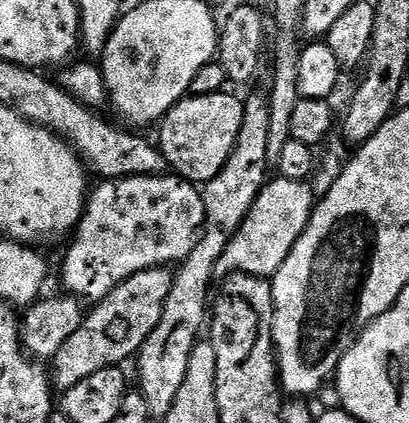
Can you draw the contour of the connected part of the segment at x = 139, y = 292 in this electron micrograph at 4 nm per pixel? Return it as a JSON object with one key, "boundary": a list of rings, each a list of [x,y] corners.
{"boundary":[[[152,267],[146,271],[127,277],[97,307],[86,314],[84,321],[67,337],[63,349],[51,360],[51,382],[58,392],[64,393],[71,385],[79,385],[91,373],[99,369],[121,367],[132,360],[141,350],[141,346],[151,337],[155,325],[163,317],[167,297],[171,293],[174,272],[169,267]]]}

